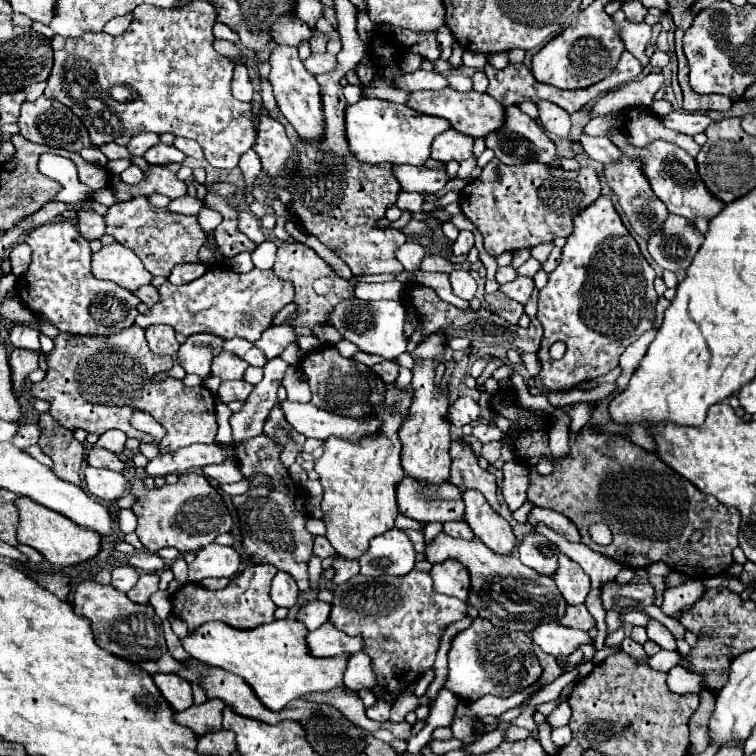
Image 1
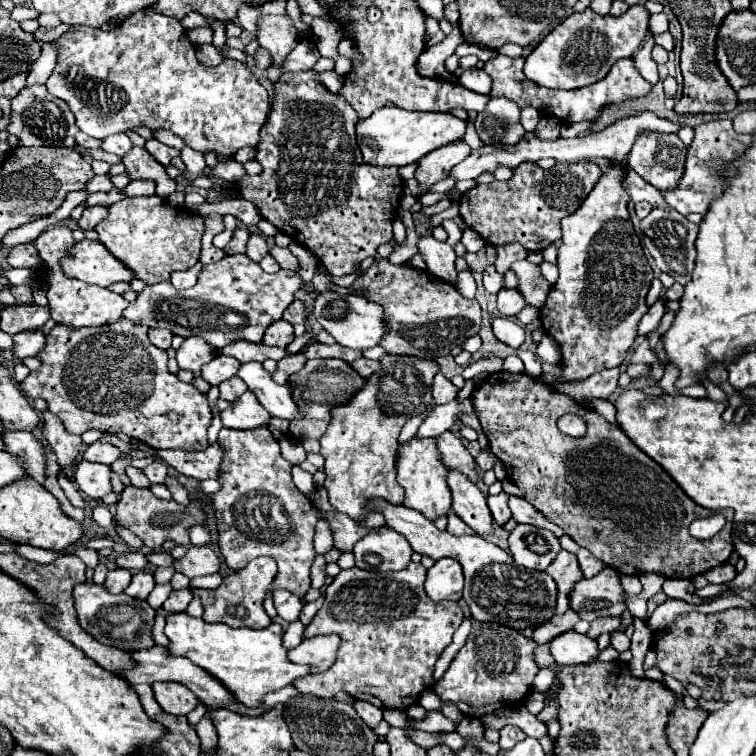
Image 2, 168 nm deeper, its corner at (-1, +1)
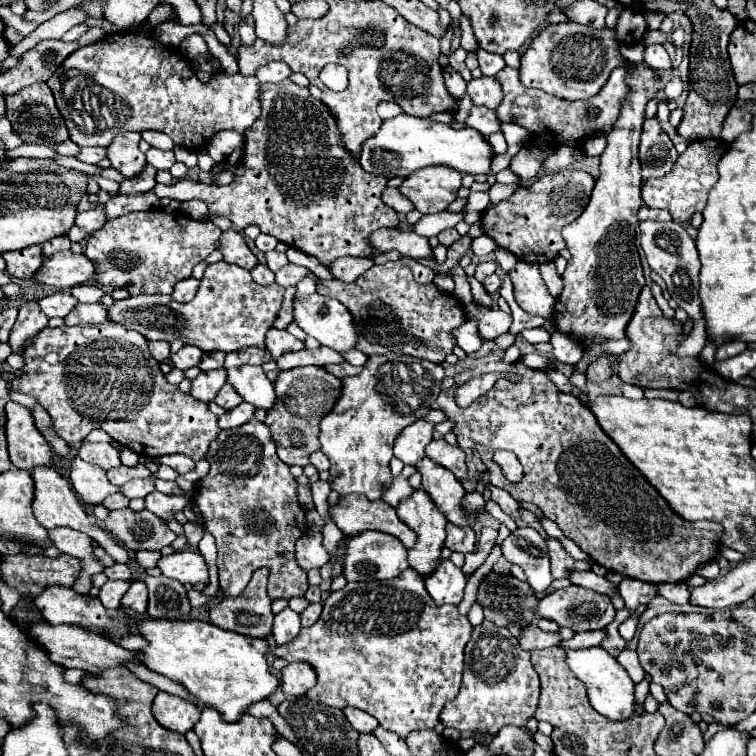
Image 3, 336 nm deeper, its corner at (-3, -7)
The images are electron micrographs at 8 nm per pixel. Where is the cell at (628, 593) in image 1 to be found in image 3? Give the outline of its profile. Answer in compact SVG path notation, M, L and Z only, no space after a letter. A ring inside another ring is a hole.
M582 586L562 588L544 596L536 612L574 632L606 628L616 616L608 596Z

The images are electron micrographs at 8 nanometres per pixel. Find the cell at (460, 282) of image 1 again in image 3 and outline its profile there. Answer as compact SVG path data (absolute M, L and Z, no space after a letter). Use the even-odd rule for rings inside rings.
M378 230L372 234L370 242L378 252L398 250L400 254L412 256L416 260L436 260L432 246L428 244L428 238L418 236L412 230Z

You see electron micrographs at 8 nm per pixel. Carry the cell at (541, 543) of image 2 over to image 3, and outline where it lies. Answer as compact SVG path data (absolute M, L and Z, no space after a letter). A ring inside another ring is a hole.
M516 528L504 542L502 542L504 558L512 564L518 564L532 588L536 592L544 592L550 582L550 558L548 546L544 544L544 536L534 528Z

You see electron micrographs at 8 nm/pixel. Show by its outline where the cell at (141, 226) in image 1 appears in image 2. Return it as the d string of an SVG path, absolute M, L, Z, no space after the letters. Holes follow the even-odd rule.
M158 196L124 198L110 206L110 214L96 228L98 242L134 272L144 284L170 280L174 270L188 270L200 258L200 240L204 234L204 218L182 206L170 206Z

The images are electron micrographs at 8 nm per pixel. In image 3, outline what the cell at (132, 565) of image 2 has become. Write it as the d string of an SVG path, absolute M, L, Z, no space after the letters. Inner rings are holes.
M114 564L112 568L106 568L104 574L106 574L110 580L132 580L130 568L128 568L126 564Z

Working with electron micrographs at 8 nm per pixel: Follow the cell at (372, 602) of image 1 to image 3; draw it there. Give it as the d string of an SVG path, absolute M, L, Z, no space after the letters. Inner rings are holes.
M412 568L404 570L400 576L396 578L390 578L390 580L382 580L382 582L348 582L342 590L336 590L336 592L330 592L330 596L326 598L324 602L324 610L322 610L322 616L318 618L318 622L312 626L312 628L302 628L300 634L290 642L290 644L284 644L284 646L278 646L274 650L274 656L280 656L280 658L286 658L288 662L298 662L298 660L304 660L304 662L310 662L318 674L318 684L314 688L308 690L308 698L310 700L316 700L320 704L326 704L326 706L334 706L334 708L344 708L344 706L356 706L364 712L368 712L370 716L374 716L382 728L386 730L392 730L396 732L398 736L406 738L410 732L414 730L426 730L426 728L434 728L438 724L438 714L440 710L444 708L444 704L448 700L452 700L458 690L460 690L460 680L462 680L462 670L464 670L464 646L468 642L472 634L472 626L468 622L466 616L462 616L458 612L458 608L438 608L434 604L434 600L428 596L428 590L424 586L424 578L418 574L418 572L412 572Z

